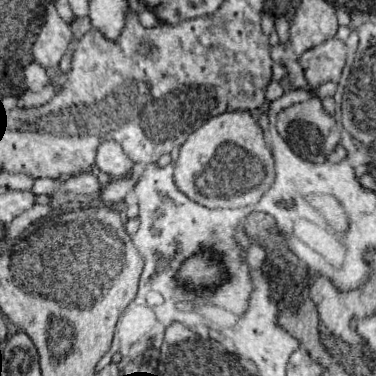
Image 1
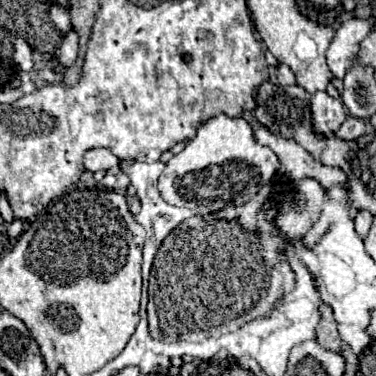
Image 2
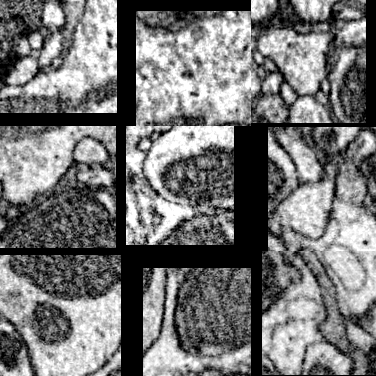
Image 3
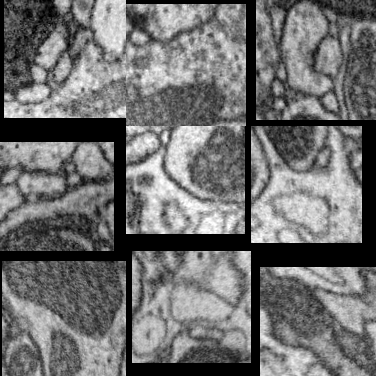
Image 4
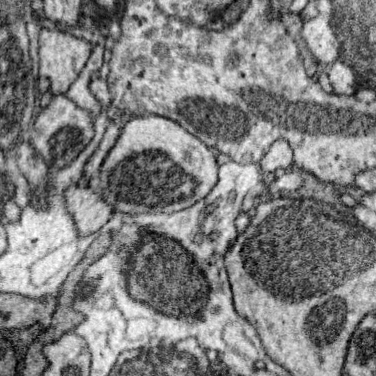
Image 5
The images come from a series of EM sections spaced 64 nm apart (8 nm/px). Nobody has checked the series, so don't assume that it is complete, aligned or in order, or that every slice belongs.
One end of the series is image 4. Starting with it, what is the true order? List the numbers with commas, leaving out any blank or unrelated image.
4, 1, 5, 3, 2

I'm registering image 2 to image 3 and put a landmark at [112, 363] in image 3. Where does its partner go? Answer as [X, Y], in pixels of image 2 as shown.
[117, 360]

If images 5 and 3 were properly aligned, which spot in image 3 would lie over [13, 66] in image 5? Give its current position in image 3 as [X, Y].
[353, 69]

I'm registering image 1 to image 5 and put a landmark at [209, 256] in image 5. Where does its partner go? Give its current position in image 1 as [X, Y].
[161, 250]

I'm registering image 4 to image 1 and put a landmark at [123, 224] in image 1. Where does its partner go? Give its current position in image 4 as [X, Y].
[98, 241]

